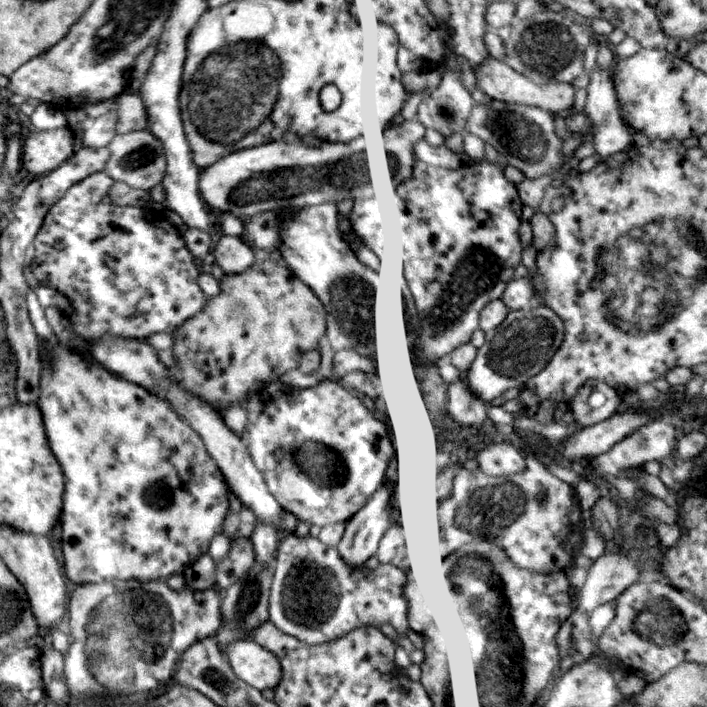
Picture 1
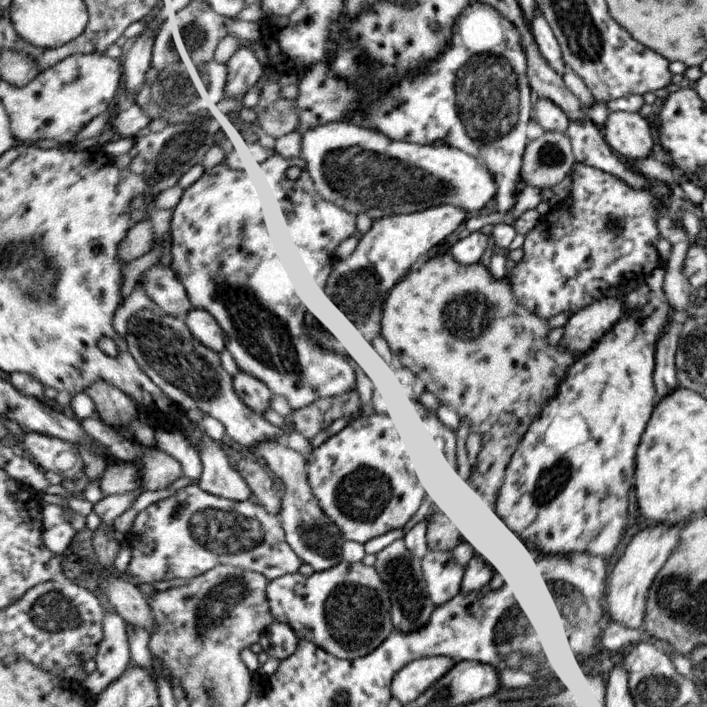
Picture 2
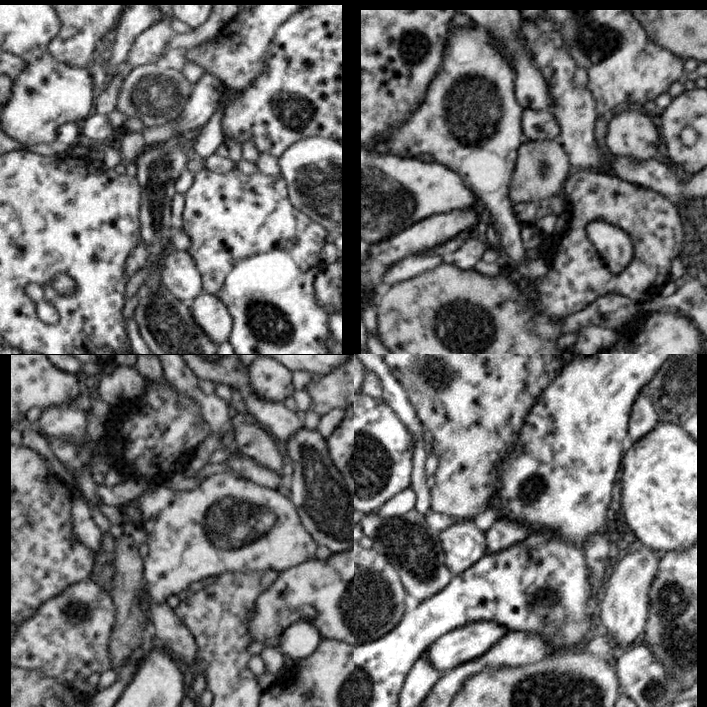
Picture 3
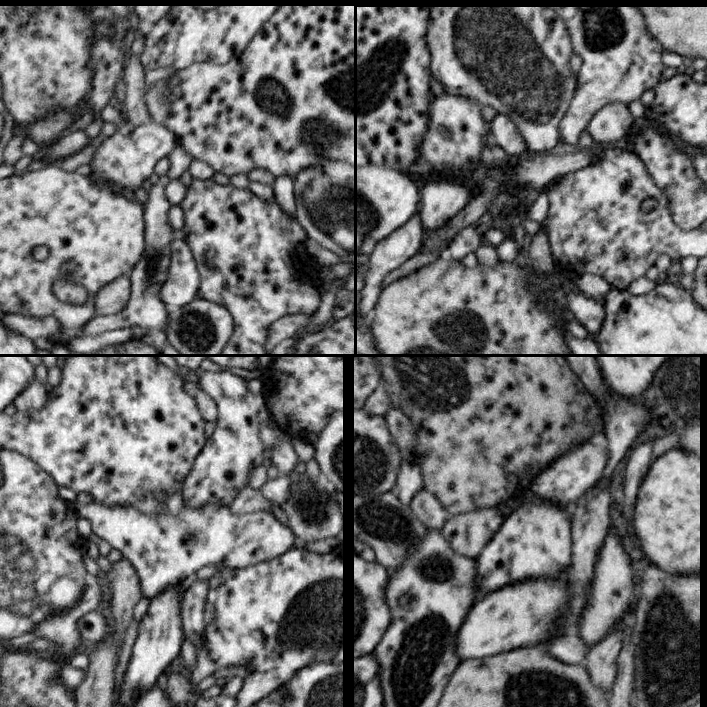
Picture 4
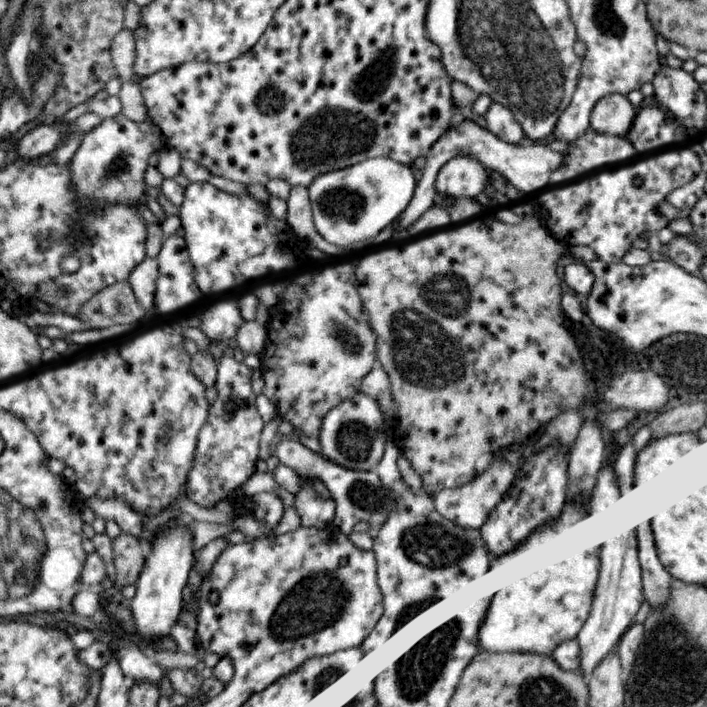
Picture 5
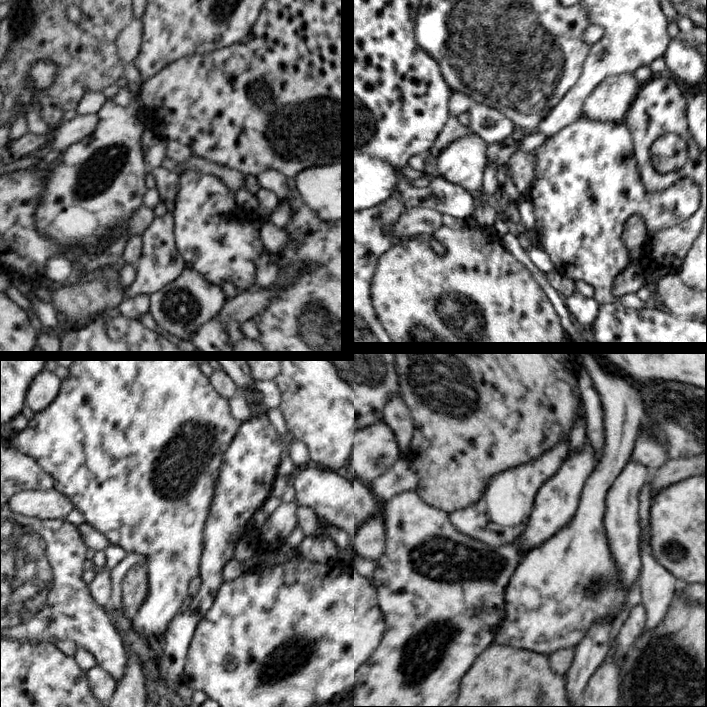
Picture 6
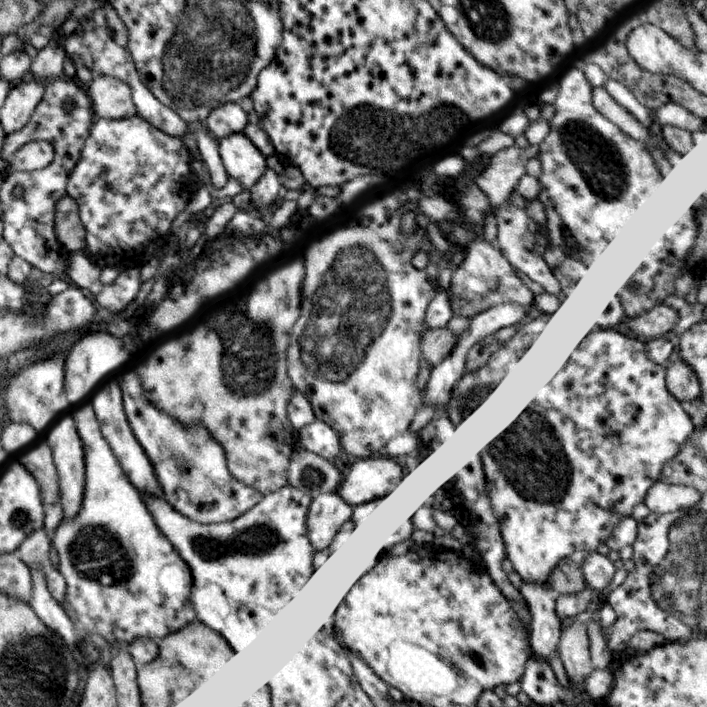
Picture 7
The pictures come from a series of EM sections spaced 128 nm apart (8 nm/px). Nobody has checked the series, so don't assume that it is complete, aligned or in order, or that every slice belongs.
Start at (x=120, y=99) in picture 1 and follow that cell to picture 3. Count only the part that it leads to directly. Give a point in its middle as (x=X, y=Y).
(x=540, y=125)

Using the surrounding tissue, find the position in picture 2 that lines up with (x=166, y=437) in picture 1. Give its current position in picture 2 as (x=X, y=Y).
(x=545, y=426)

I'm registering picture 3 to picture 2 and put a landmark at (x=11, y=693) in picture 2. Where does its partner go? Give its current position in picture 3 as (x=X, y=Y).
(x=35, y=698)

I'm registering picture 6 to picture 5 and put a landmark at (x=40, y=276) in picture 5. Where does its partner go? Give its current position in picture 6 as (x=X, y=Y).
(x=39, y=256)

